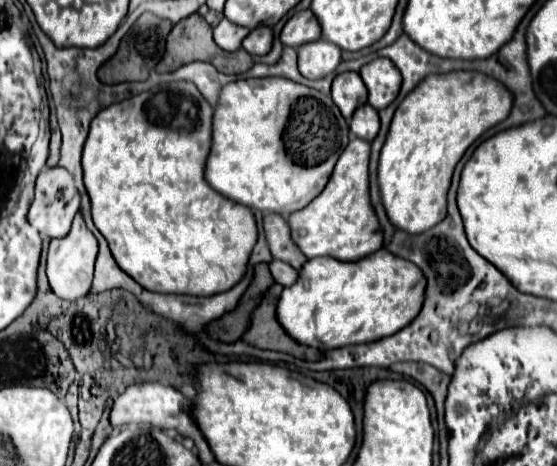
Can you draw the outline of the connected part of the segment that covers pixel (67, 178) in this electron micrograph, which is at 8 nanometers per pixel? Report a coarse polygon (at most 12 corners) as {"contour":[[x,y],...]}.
{"contour":[[45,167],[35,185],[29,223],[65,237],[79,211],[71,173]]}

